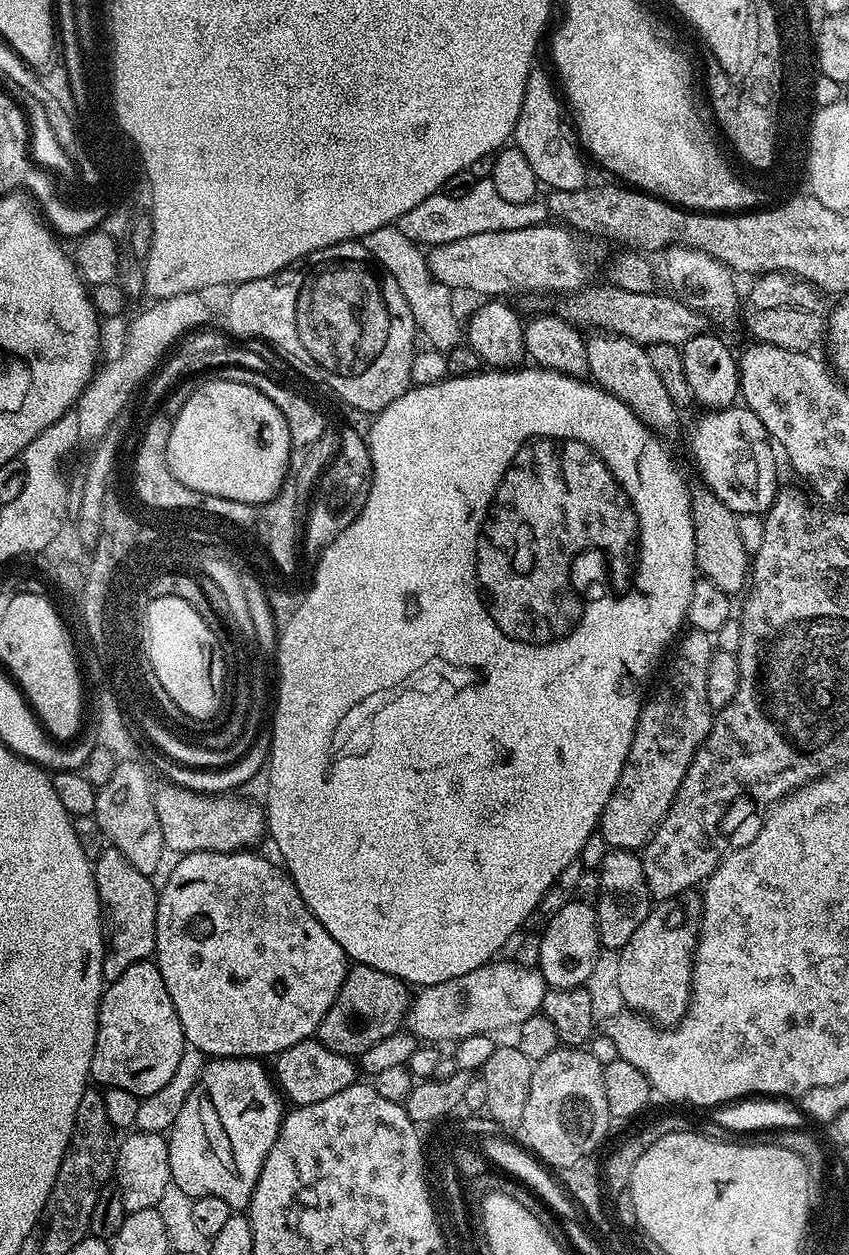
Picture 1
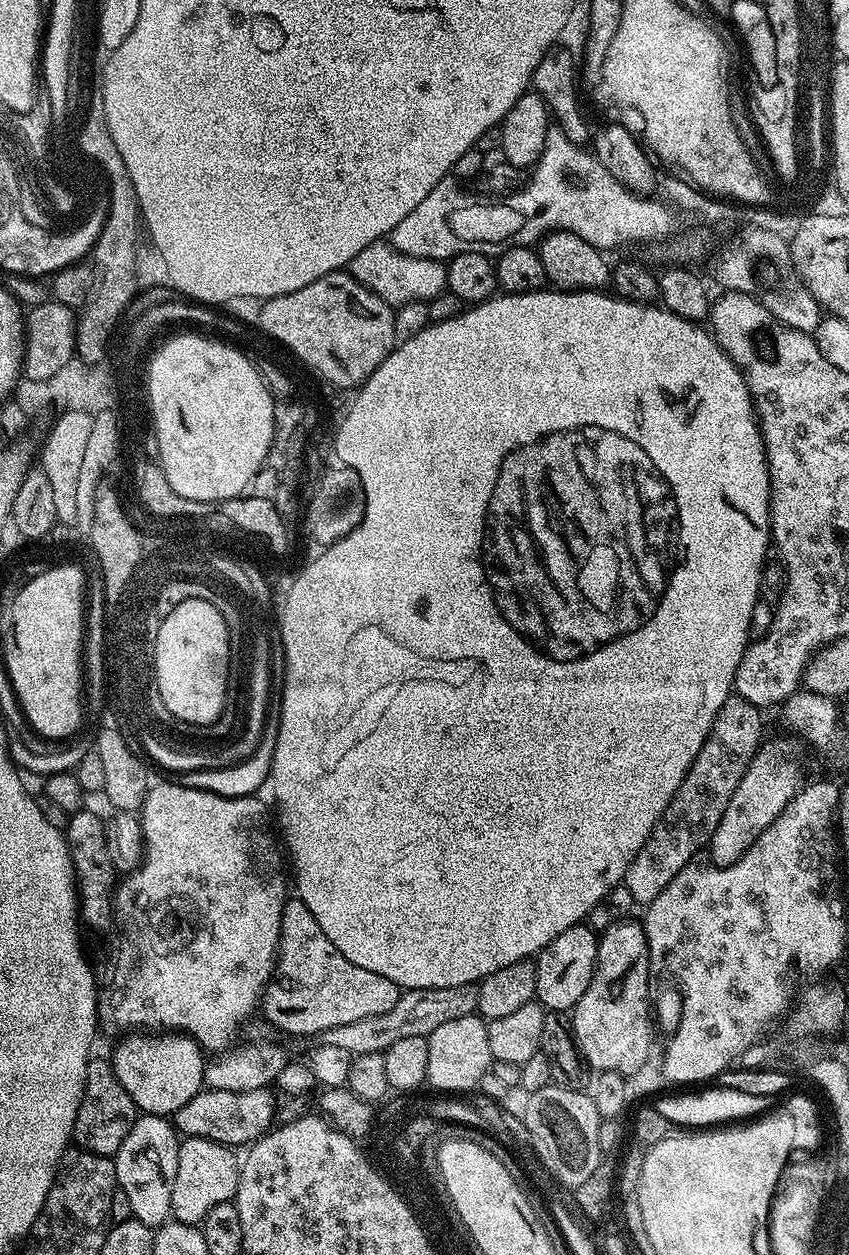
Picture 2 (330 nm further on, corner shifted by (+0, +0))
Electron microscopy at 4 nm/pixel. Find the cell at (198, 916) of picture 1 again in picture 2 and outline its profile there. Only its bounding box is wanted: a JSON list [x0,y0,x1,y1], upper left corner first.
[262,898,402,1036]

